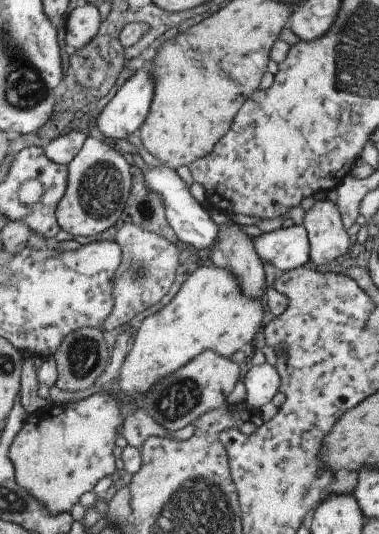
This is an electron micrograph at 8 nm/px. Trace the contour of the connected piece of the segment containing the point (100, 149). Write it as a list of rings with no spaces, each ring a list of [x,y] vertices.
[[[90,136],[68,167],[68,187],[59,203],[56,217],[60,227],[78,237],[96,237],[114,227],[120,219],[124,220],[133,187],[133,168],[122,151]]]

